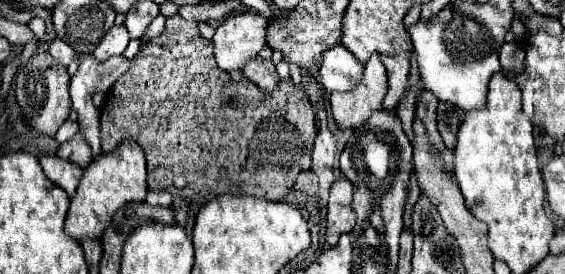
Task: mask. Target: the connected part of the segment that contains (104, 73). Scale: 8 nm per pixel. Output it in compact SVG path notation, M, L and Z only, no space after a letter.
M86 54L82 56L80 60L80 66L78 66L78 72L72 76L70 80L70 98L72 98L72 108L78 112L78 124L80 124L80 130L84 132L90 148L92 148L92 156L98 156L100 154L100 138L98 138L98 116L100 112L96 110L94 102L92 102L92 96L96 92L108 92L112 88L112 84L130 68L130 60L122 58L122 56L114 56L102 64L96 62L96 58L92 54Z

